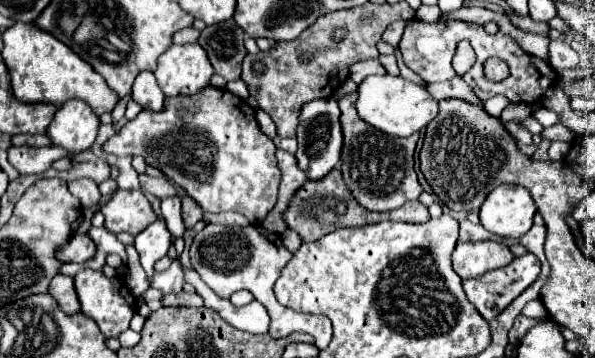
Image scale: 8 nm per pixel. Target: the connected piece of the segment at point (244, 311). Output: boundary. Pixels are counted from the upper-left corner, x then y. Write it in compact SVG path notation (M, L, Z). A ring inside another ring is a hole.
M183 267L184 278L187 283L191 283L197 293L203 297L205 307L217 311L217 315L221 319L225 319L231 327L247 331L247 333L267 333L269 329L269 315L265 311L265 307L261 307L257 301L243 305L243 307L235 307L231 305L229 299L219 299L203 281L199 274L192 269Z

